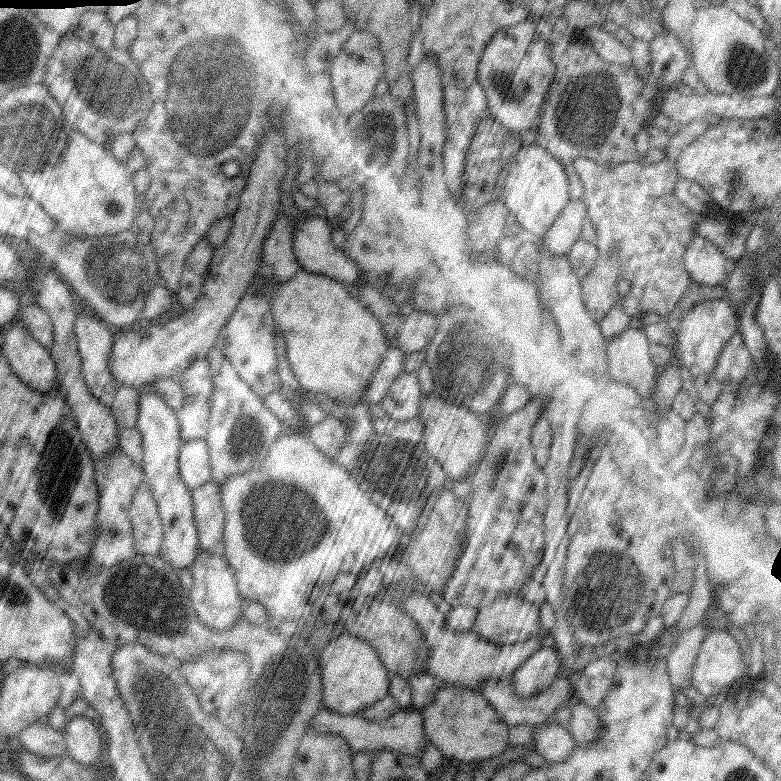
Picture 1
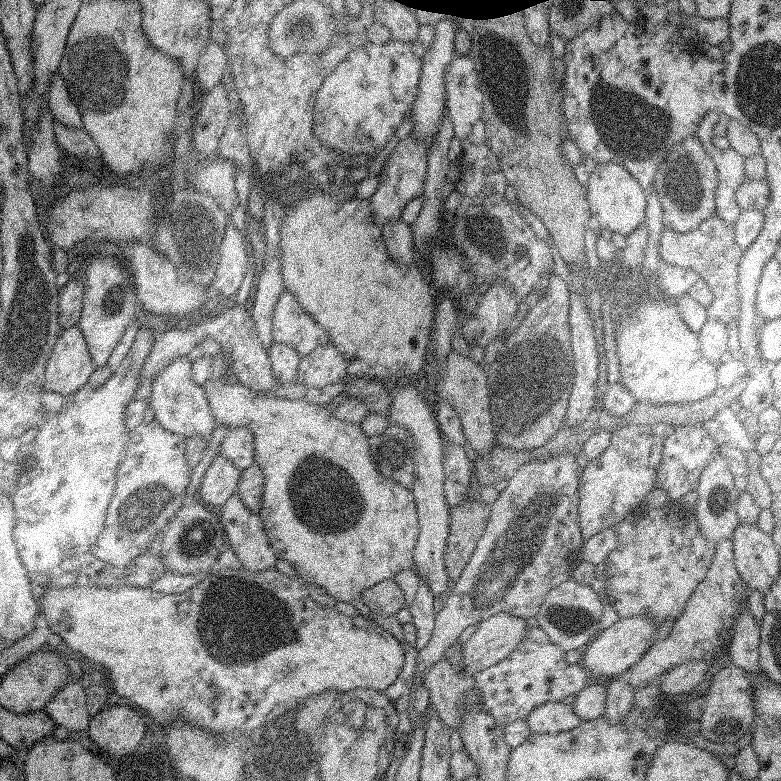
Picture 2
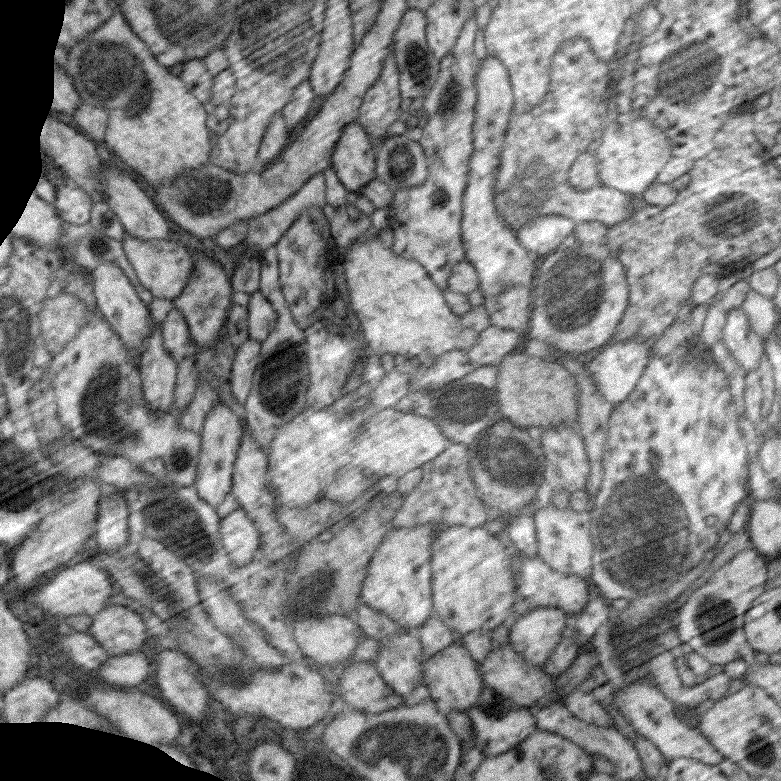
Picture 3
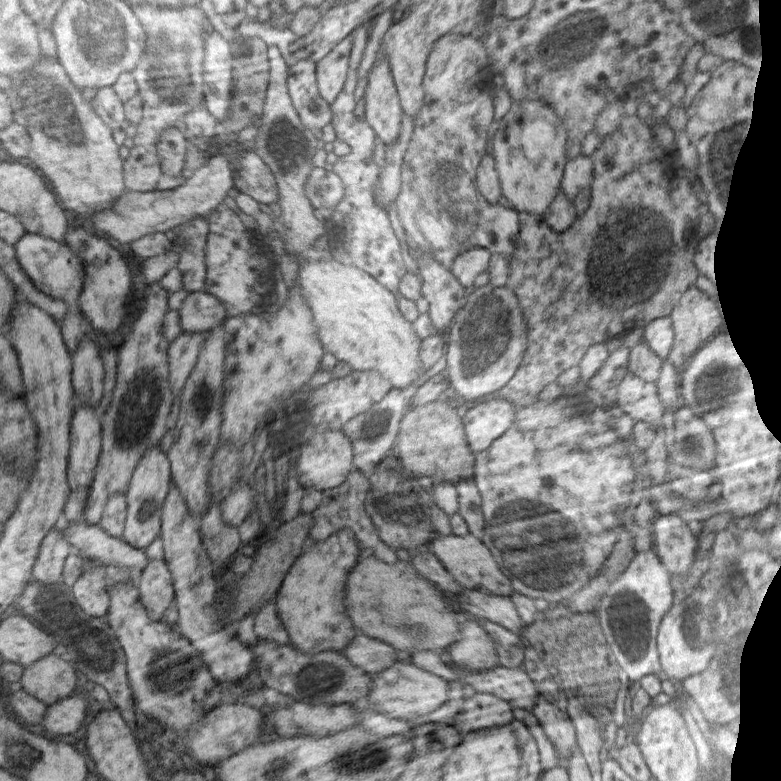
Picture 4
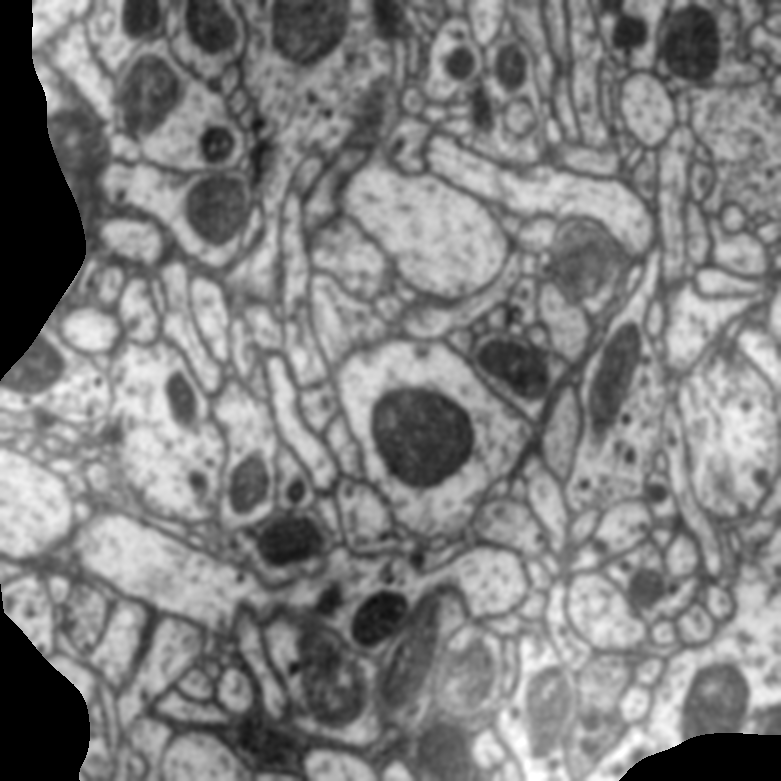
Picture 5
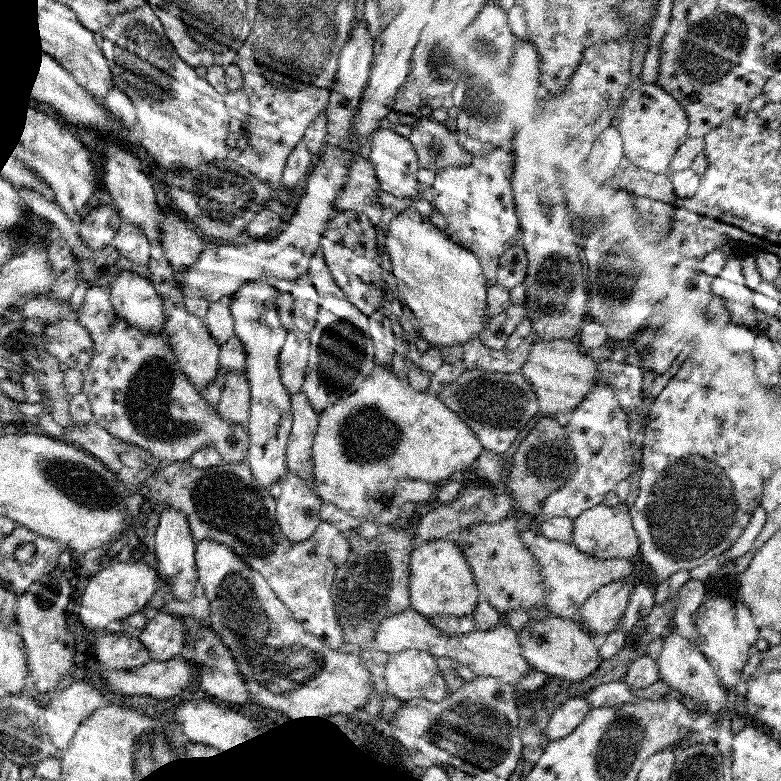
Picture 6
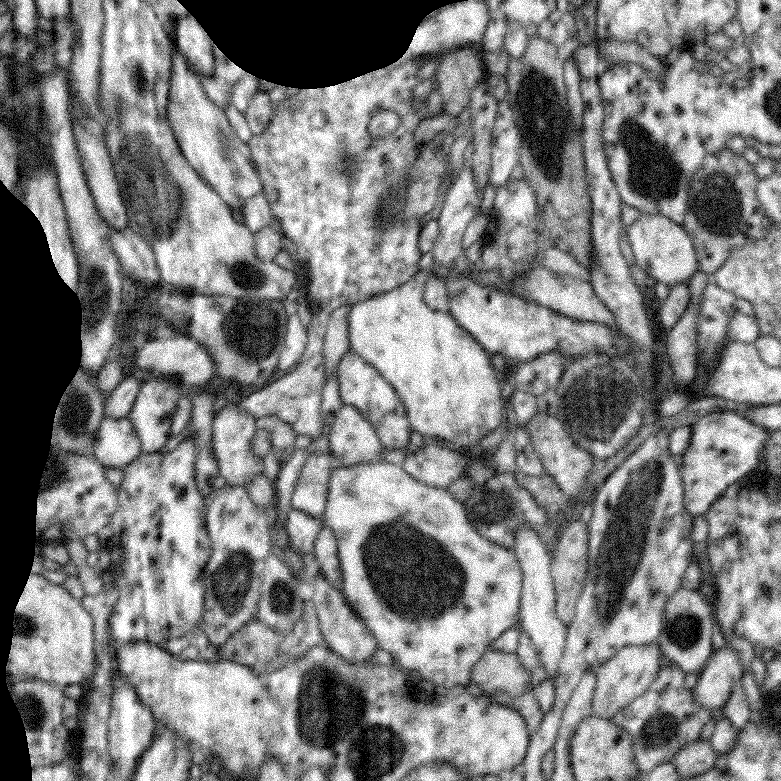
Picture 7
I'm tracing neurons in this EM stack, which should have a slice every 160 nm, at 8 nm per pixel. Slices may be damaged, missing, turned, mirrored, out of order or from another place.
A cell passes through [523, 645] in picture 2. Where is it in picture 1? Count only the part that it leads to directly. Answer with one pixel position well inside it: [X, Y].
[515, 711]

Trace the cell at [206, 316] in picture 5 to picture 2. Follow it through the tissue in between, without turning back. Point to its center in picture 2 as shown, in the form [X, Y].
[181, 406]

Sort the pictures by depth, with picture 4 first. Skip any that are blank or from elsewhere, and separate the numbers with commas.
4, 3, 6, 1, 5, 7, 2

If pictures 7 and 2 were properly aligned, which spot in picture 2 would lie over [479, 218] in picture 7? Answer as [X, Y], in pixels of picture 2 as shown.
[434, 159]

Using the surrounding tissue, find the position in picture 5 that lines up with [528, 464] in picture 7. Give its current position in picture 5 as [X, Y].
[524, 313]

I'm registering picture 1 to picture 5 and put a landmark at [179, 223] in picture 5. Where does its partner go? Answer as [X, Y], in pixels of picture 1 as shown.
[73, 264]

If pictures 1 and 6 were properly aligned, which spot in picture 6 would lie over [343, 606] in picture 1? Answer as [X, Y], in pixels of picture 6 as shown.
[429, 515]

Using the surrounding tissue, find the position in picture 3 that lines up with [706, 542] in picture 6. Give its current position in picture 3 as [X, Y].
[662, 570]

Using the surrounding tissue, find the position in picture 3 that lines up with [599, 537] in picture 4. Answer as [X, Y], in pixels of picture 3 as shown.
[698, 532]

